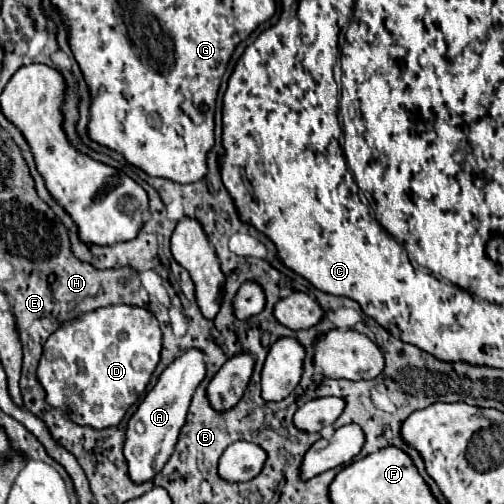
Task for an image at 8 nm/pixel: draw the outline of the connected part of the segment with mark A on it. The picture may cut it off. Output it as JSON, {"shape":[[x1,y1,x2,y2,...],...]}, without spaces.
{"shape":[[189,348,163,370,157,384,139,404,137,412,131,416,127,424,127,440,123,448,129,464,129,476,133,482,151,480,165,466,177,442,179,430,185,422,191,396,203,378,205,378,205,354,199,348]]}

